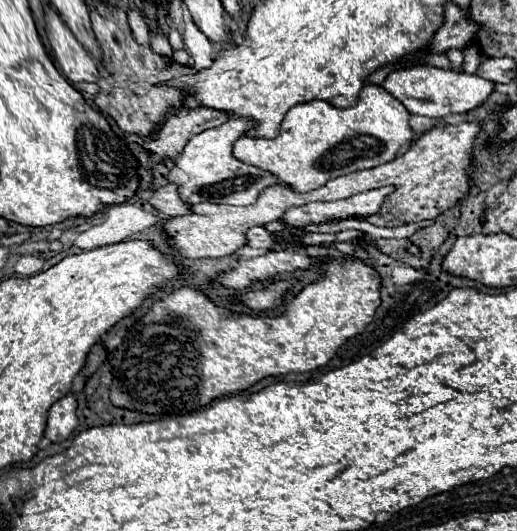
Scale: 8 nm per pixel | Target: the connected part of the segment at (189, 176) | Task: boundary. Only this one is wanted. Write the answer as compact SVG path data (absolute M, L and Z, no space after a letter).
M232 116L226 124L218 128L204 130L196 134L182 154L178 156L174 168L168 174L168 180L178 184L178 194L188 204L200 204L200 202L216 202L216 204L236 204L236 206L248 206L256 202L256 196L276 184L276 176L270 172L264 172L262 168L256 168L252 164L244 164L232 156L234 142L248 132L248 128L254 128L256 120L244 120L240 116Z

